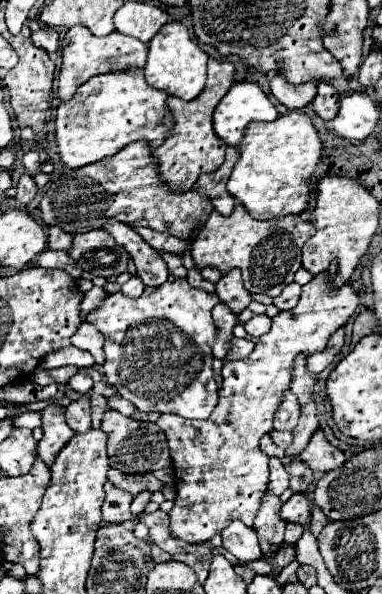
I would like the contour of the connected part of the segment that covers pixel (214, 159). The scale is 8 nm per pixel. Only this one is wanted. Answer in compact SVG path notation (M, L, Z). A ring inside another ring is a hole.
M209 58L207 84L205 84L205 90L197 98L189 102L177 96L167 98L167 106L171 108L173 118L175 118L175 128L169 134L169 138L155 150L155 158L161 164L161 178L173 190L189 190L201 174L213 172L223 164L227 146L225 142L221 142L221 138L217 138L217 134L213 134L211 120L213 120L213 110L217 102L223 98L223 94L229 92L233 82L235 82L235 66L229 60Z

